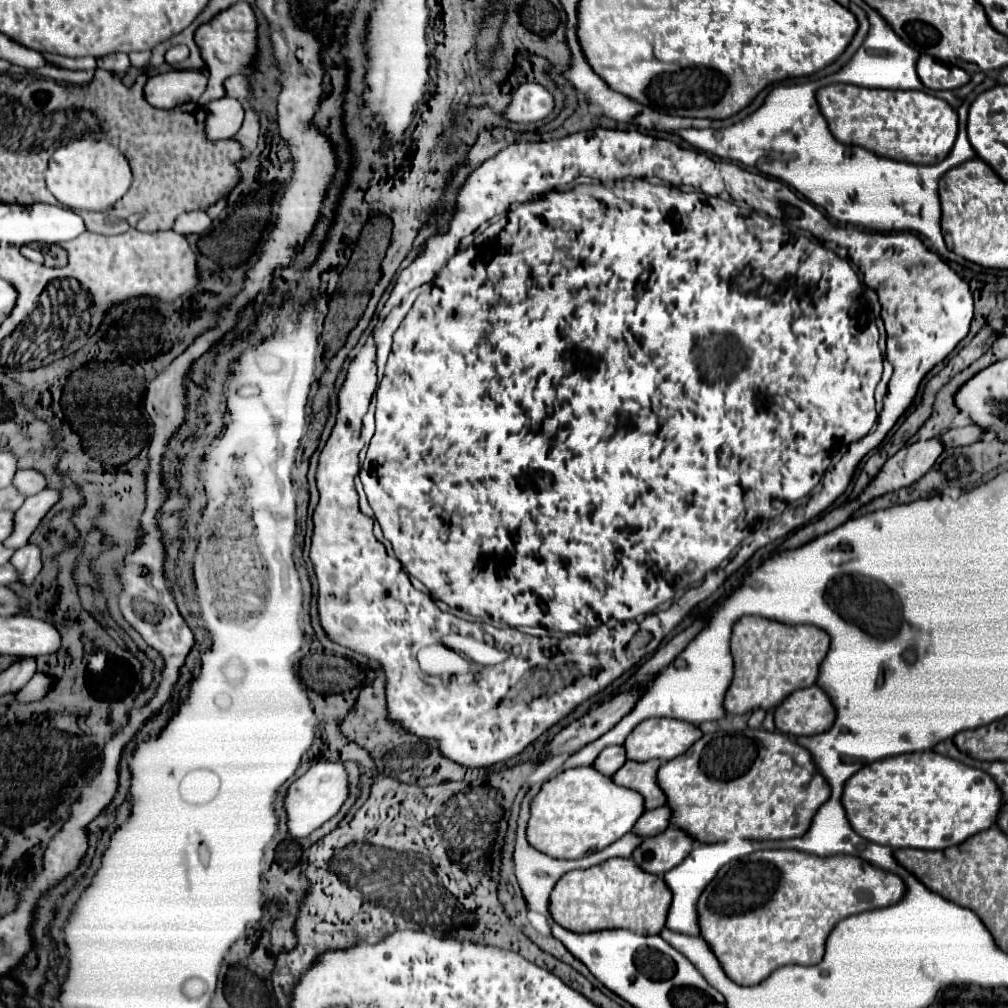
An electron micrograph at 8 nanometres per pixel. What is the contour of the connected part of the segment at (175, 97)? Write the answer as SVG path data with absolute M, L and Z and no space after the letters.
M170 70L148 78L144 98L154 108L174 108L184 102L198 102L208 78L198 70Z

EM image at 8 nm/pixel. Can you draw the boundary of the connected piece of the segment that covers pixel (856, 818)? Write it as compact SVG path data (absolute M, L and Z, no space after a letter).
M928 750L876 760L860 768L844 784L842 806L848 808L852 830L874 844L942 850L994 826L1002 792L986 772Z

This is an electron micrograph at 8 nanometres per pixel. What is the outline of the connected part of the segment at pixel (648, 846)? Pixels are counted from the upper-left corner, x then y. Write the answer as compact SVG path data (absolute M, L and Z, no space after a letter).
M668 826L664 832L644 838L630 858L644 872L662 876L670 868L678 866L690 854L692 844L694 840L686 832L674 826Z

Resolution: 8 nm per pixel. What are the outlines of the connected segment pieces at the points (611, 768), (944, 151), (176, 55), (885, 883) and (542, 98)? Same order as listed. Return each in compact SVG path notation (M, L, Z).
M606 746L592 766L598 768L598 772L606 772L606 776L612 776L624 762L626 762L626 750L622 746Z
M830 84L816 92L816 100L838 142L856 144L892 160L936 164L948 156L958 134L958 116L952 106L920 90L870 90L854 84Z
M172 46L168 52L166 52L166 62L168 64L176 64L176 62L182 62L188 58L188 48L186 46Z
M760 850L752 852L734 864L718 870L718 876L702 890L698 898L700 936L710 944L722 970L740 986L754 986L770 976L772 970L786 964L818 964L824 956L824 944L838 920L874 908L892 906L902 900L904 882L886 870L880 870L856 856L820 858L800 850Z
M520 84L512 92L512 100L502 112L508 122L536 122L546 118L554 108L550 92L540 84Z

